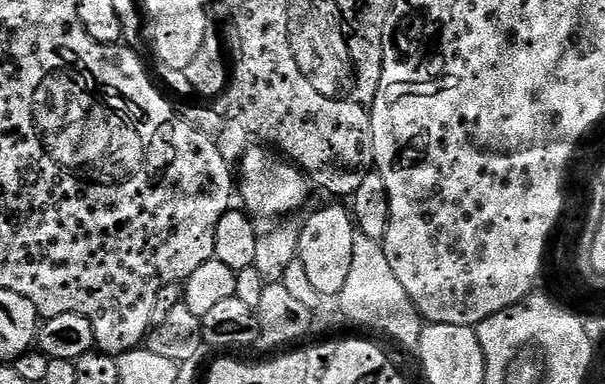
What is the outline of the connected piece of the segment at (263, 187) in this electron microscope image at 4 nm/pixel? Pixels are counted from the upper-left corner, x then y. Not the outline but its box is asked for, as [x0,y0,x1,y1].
[237,144,309,220]

